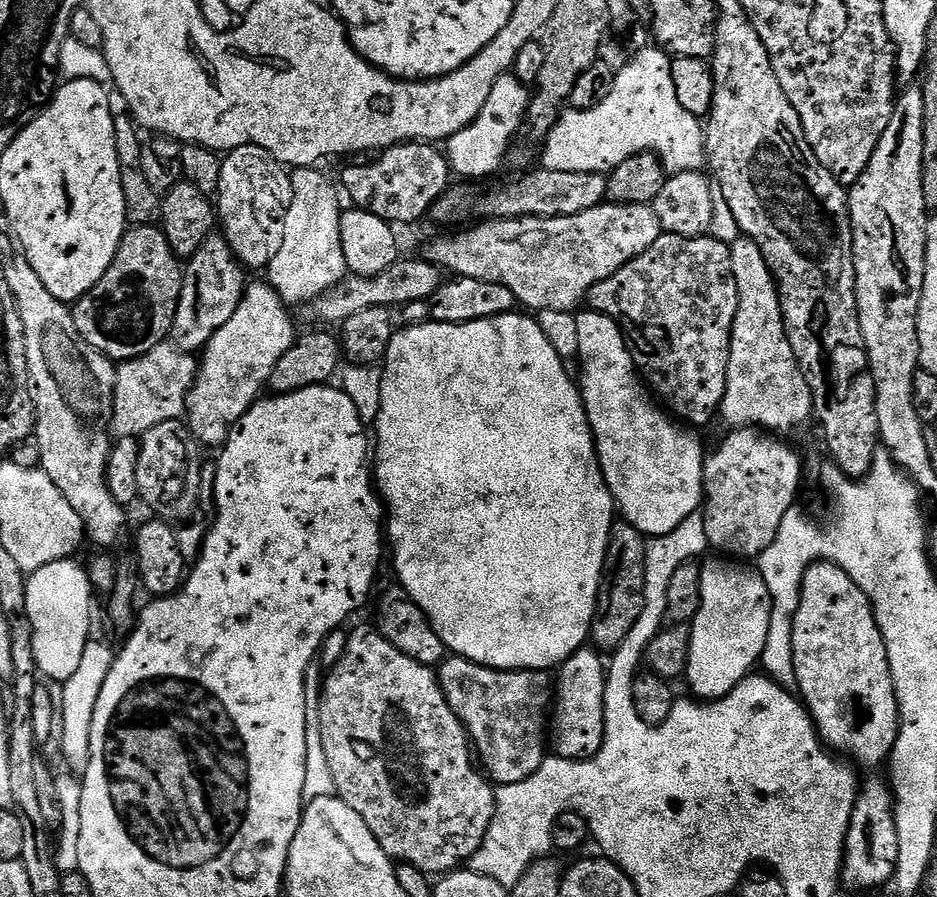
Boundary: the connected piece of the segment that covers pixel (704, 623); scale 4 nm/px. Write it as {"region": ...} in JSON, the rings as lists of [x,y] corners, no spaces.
{"region":[[[716,558],[700,569],[701,604],[693,617],[690,627],[690,658],[686,681],[692,687],[691,695],[701,701],[723,700],[729,696],[743,680],[749,679],[752,667],[760,664],[760,655],[766,646],[766,634],[770,634],[770,614],[772,599],[766,582],[755,567],[743,568],[743,563],[728,558]]]}

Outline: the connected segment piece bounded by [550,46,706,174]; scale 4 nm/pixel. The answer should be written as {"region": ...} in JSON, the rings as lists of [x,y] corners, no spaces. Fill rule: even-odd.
{"region":[[[649,46],[637,51],[633,56],[632,64],[617,71],[614,86],[601,104],[583,110],[561,112],[558,125],[560,148],[553,150],[550,160],[550,167],[554,170],[607,174],[622,162],[626,162],[626,158],[639,152],[654,152],[668,166],[700,166],[705,163],[704,128],[698,117],[690,114],[690,110],[682,110],[682,102],[678,102],[672,73],[673,57],[659,46]]]}

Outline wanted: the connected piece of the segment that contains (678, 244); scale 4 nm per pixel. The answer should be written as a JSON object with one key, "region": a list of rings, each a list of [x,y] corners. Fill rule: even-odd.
{"region":[[[661,235],[660,240],[654,242],[654,246],[650,246],[650,250],[646,250],[646,254],[638,254],[629,264],[622,266],[622,270],[618,270],[618,274],[606,278],[602,282],[598,282],[598,286],[590,289],[586,301],[587,307],[591,309],[591,311],[601,312],[616,320],[616,323],[619,324],[621,330],[624,332],[624,339],[627,340],[628,346],[632,350],[632,357],[634,358],[636,367],[642,373],[643,379],[650,385],[651,391],[655,393],[681,421],[687,422],[689,425],[708,424],[712,419],[714,421],[717,419],[720,403],[726,394],[732,327],[738,314],[738,282],[734,280],[734,266],[730,266],[730,247],[727,243],[716,245],[711,244],[710,241],[711,239],[702,236],[682,238],[681,236]]]}

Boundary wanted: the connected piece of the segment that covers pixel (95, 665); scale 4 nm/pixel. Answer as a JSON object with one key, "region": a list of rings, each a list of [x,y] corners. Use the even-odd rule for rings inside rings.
{"region":[[[96,638],[89,639],[82,653],[78,670],[62,684],[64,693],[60,696],[60,752],[68,763],[69,773],[82,774],[90,766],[90,730],[94,726],[94,706],[98,706],[98,694],[102,694],[102,685],[106,683],[106,674],[110,674],[114,659],[114,648]]]}

